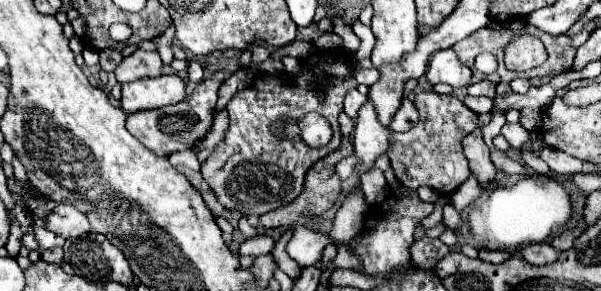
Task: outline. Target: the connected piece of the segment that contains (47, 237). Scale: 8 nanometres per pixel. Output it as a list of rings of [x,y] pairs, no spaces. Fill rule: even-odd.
[[[33,217],[34,234],[39,243],[40,248],[43,250],[52,249],[52,247],[58,245],[62,247],[65,243],[65,239],[56,235],[55,233],[46,230],[44,222],[38,217]]]

